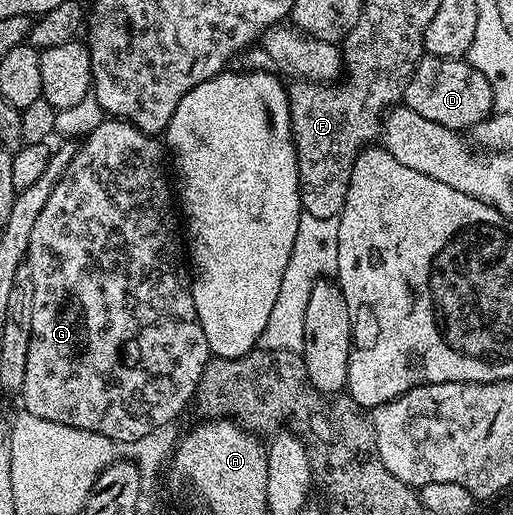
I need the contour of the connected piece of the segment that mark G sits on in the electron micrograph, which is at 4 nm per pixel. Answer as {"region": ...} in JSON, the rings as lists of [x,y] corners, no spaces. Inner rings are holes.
{"region":[[[114,117],[104,118],[102,123],[97,125],[95,129],[85,136],[82,143],[83,148],[80,146],[78,150],[76,150],[75,156],[71,159],[71,164],[68,165],[65,169],[65,173],[61,177],[61,181],[57,181],[53,193],[49,193],[49,201],[45,201],[45,209],[41,209],[41,213],[33,225],[33,234],[29,237],[29,249],[27,250],[25,261],[29,265],[29,269],[33,269],[33,333],[29,341],[29,362],[25,365],[25,381],[23,382],[21,398],[23,398],[24,405],[27,406],[24,407],[26,414],[32,415],[33,417],[41,417],[45,421],[57,421],[63,428],[76,427],[77,429],[85,429],[93,433],[101,433],[105,437],[109,437],[115,443],[126,445],[136,443],[141,437],[153,433],[153,429],[161,429],[161,425],[175,423],[176,420],[178,420],[178,415],[181,414],[186,407],[189,407],[189,404],[194,400],[195,390],[201,381],[201,373],[207,367],[209,360],[212,358],[212,354],[207,344],[207,338],[205,337],[205,329],[201,329],[201,321],[197,317],[197,309],[193,305],[193,297],[191,296],[192,276],[189,274],[189,259],[185,254],[185,239],[181,234],[181,219],[177,214],[177,199],[173,194],[173,183],[169,178],[168,164],[167,167],[163,164],[163,155],[165,159],[164,144],[160,142],[156,136],[145,134],[141,129],[134,127],[132,123],[126,123],[124,119]],[[135,343],[139,343],[139,345],[143,347],[143,349],[139,349],[139,371],[137,371],[137,367],[135,367]]]}

